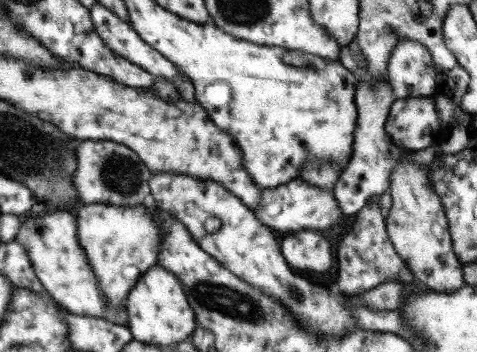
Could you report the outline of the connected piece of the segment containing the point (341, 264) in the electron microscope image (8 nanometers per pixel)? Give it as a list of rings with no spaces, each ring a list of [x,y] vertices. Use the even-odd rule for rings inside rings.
[[[377,196],[371,197],[371,204],[365,204],[361,210],[355,215],[352,227],[336,246],[336,288],[344,295],[357,295],[358,293],[370,290],[378,284],[386,283],[388,281],[412,283],[415,278],[411,270],[404,264],[404,261],[396,254],[394,247],[391,245],[387,232],[385,231],[385,215],[380,211],[380,207],[375,202]]]

